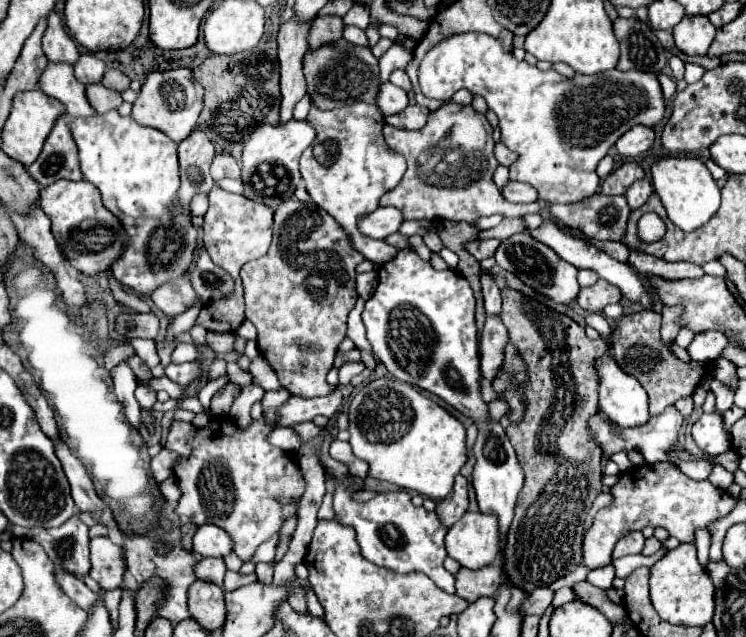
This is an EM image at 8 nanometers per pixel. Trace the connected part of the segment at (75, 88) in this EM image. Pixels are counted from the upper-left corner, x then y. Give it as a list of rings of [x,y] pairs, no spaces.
[[[47,62],[45,72],[39,78],[39,90],[43,90],[49,98],[55,98],[59,102],[63,102],[67,106],[67,116],[91,116],[97,114],[95,110],[91,110],[91,104],[87,102],[85,96],[85,86],[81,82],[77,82],[77,78],[73,76],[73,66],[65,64],[65,62]]]

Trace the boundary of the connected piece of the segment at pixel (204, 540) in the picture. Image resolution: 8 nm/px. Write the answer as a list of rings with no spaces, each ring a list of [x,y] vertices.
[[[213,524],[199,526],[193,536],[193,552],[197,552],[199,556],[223,558],[231,552],[231,548],[233,548],[233,542],[229,534],[223,528]]]

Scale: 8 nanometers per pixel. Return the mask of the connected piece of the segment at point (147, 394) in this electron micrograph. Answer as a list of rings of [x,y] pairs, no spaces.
[[[139,386],[139,388],[135,390],[135,398],[139,400],[139,404],[141,404],[145,410],[149,410],[149,408],[155,404],[155,400],[157,400],[157,392],[151,390],[151,388]]]

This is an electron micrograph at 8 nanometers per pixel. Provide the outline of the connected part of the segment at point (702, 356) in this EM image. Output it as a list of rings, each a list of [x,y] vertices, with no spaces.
[[[703,332],[695,334],[687,352],[695,362],[713,362],[721,356],[727,346],[727,338],[719,332]]]

